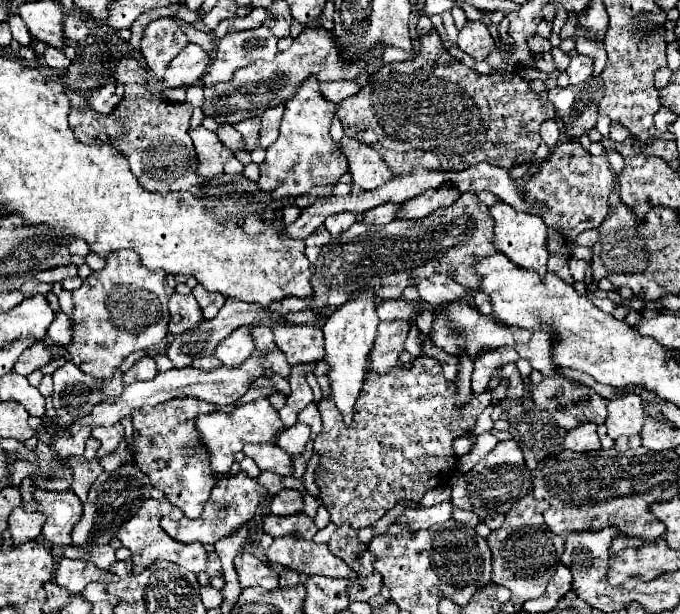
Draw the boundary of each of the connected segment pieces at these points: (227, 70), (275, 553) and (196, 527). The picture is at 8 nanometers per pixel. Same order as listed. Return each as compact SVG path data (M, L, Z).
M258 27L252 31L228 33L218 41L214 63L204 77L206 87L214 87L218 83L226 83L232 79L238 67L250 65L258 59L274 59L278 39L268 31L268 27Z
M284 535L274 539L266 555L272 563L294 569L298 573L356 581L356 573L342 559L336 559L336 555L328 551L326 543Z
M240 471L234 477L222 477L216 487L212 489L212 495L198 519L180 519L172 521L168 517L162 519L162 529L180 543L216 543L218 539L224 539L228 535L234 535L238 527L244 527L256 513L256 507L264 501L268 491L256 483L256 479L250 479L244 471Z

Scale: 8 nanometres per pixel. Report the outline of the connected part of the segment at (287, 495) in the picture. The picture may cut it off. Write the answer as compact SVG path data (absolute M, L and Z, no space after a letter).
M282 489L278 495L274 495L270 503L270 511L274 515L294 515L302 513L304 507L304 497L296 489Z

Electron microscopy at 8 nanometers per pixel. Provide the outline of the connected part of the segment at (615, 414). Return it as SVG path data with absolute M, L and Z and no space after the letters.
M630 393L622 399L608 401L608 435L612 439L620 435L638 435L644 425L644 409L642 399L636 393Z

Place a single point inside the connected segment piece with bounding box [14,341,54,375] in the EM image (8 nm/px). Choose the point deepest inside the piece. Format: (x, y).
(35, 358)

